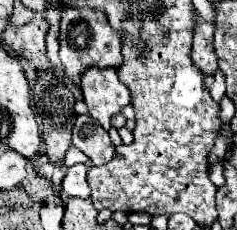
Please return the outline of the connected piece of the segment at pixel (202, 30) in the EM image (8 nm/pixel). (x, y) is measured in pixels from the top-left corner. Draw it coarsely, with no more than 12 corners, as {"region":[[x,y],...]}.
{"region":[[200,16],[192,44],[192,60],[206,76],[218,68],[214,24]]}

